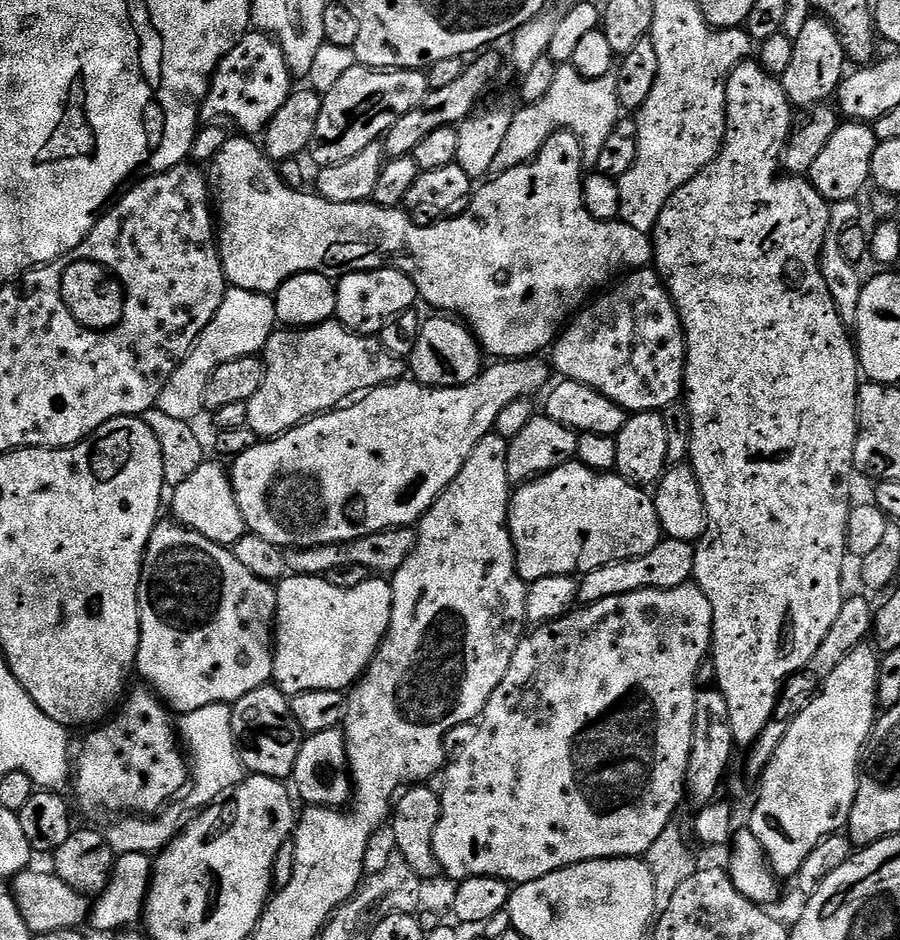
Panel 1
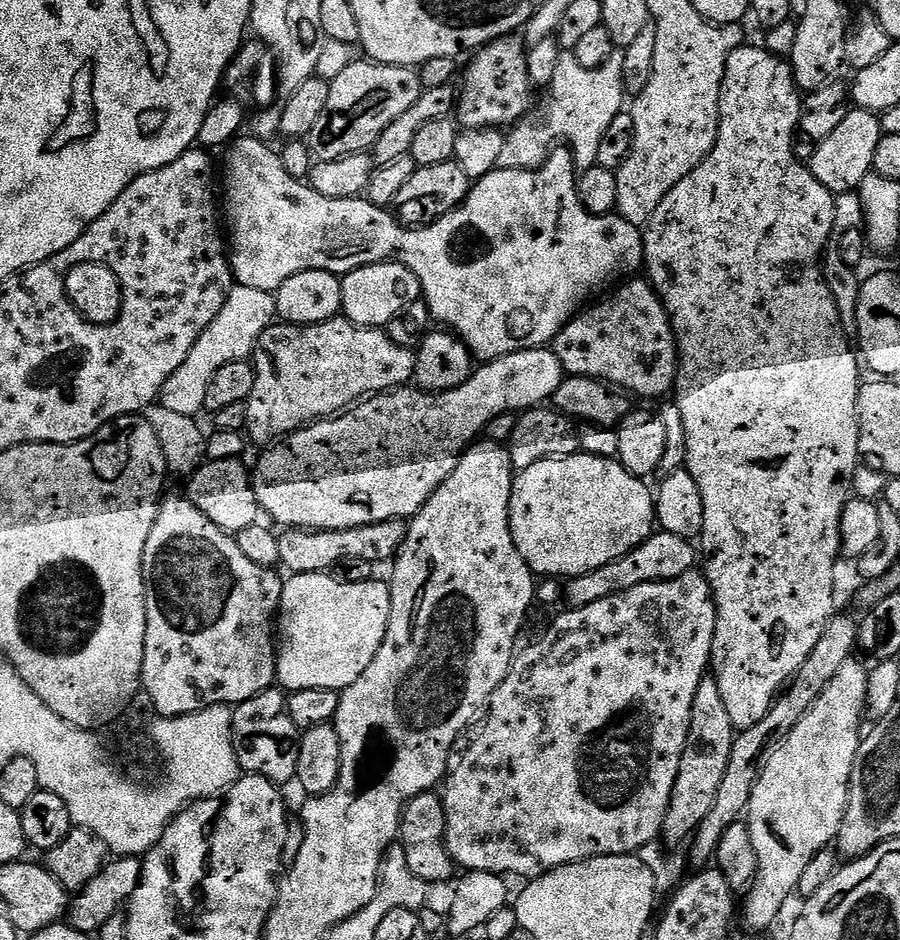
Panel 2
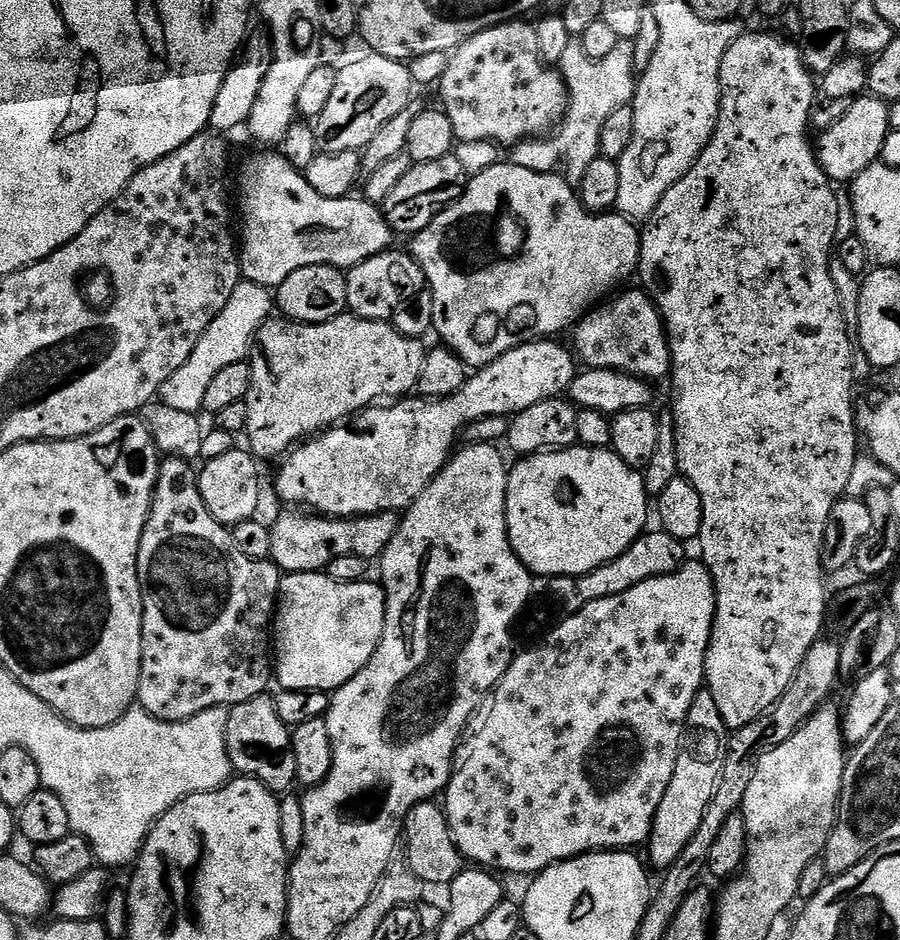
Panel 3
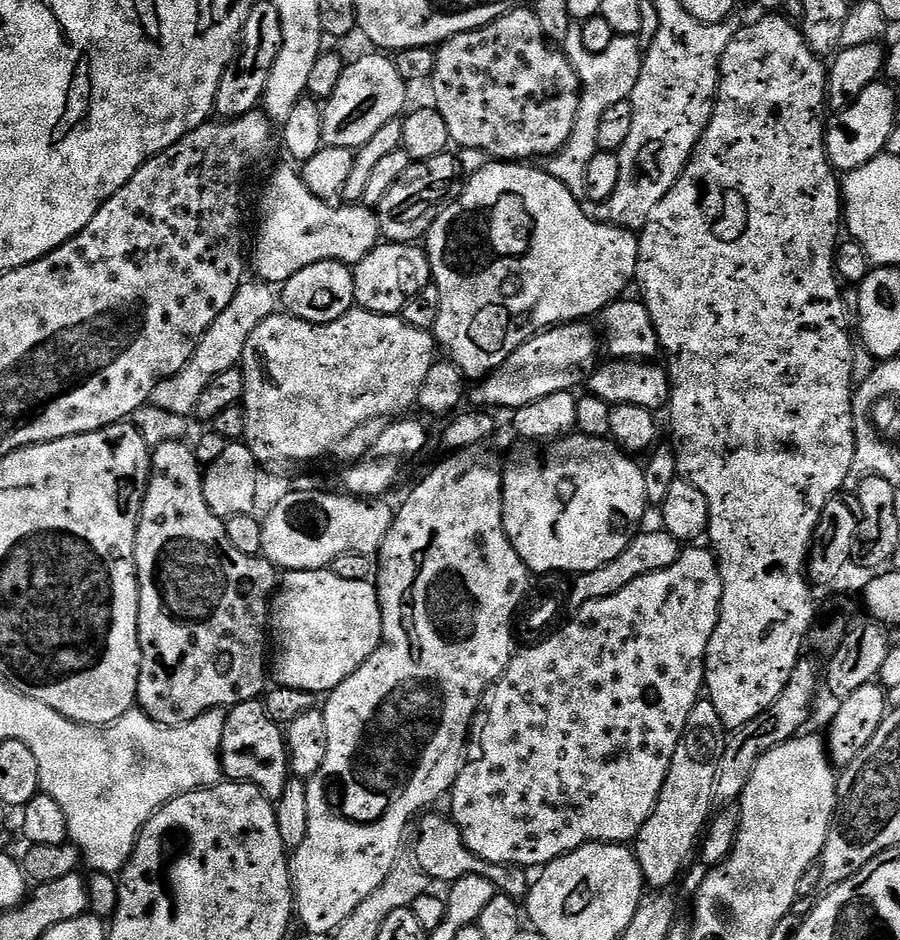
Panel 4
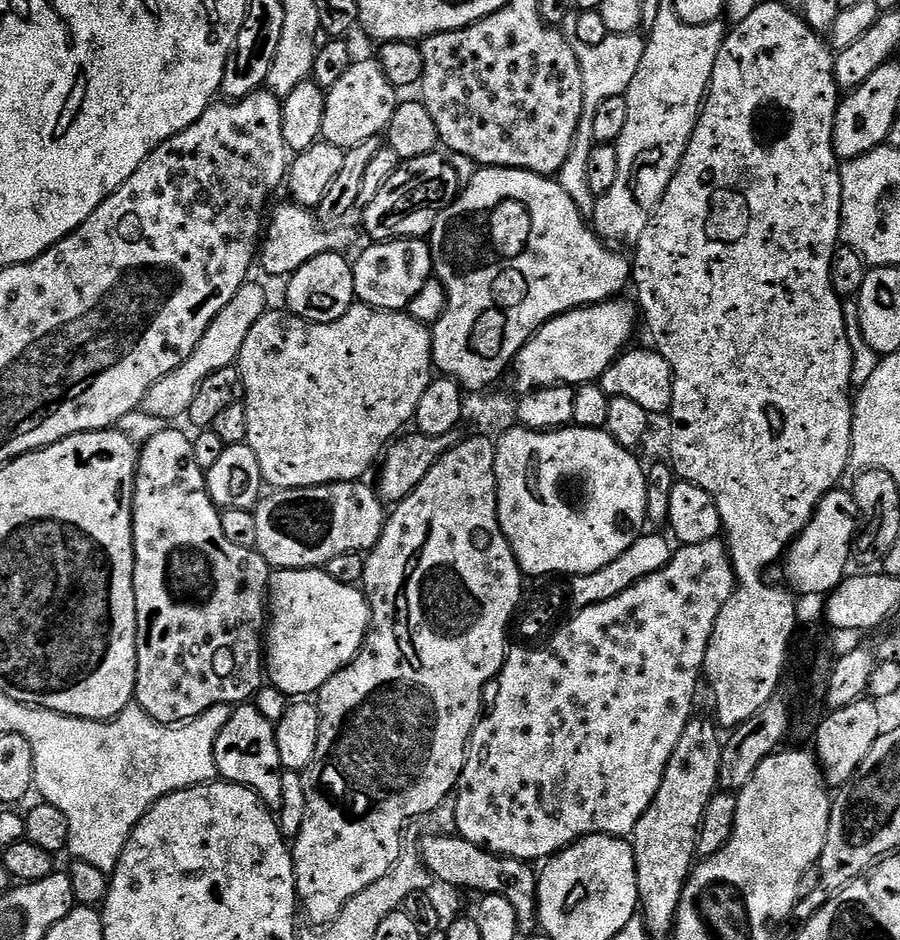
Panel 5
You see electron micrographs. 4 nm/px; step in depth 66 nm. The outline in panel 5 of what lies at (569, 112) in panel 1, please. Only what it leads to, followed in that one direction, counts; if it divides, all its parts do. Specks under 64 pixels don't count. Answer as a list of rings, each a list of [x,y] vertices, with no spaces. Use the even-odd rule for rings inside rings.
[[[631,32],[630,34],[609,35],[606,42],[598,42],[598,46],[586,46],[576,44],[576,57],[582,70],[582,86],[584,87],[584,113],[580,119],[580,128],[576,132],[576,140],[572,144],[570,154],[558,173],[560,185],[574,198],[574,206],[585,218],[590,218],[596,209],[598,197],[590,190],[586,182],[586,161],[590,158],[590,150],[594,146],[592,135],[594,134],[594,114],[602,102],[608,98],[618,98],[627,93],[630,82],[634,82],[634,74],[642,66],[642,54],[646,47],[643,35]]]

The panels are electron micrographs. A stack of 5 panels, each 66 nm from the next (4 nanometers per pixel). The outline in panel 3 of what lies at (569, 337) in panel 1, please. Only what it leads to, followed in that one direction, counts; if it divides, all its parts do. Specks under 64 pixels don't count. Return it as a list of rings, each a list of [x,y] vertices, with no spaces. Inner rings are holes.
[[[623,292],[612,298],[617,300],[601,303],[578,321],[570,332],[571,351],[584,368],[625,372],[649,382],[667,381],[672,371],[672,355],[668,335],[664,333],[664,319],[647,292]]]

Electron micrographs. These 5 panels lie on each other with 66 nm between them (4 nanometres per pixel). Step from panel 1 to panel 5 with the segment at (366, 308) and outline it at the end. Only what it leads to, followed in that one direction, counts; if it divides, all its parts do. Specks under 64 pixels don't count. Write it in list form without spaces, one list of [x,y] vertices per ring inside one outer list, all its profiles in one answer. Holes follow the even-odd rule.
[[[427,239],[419,240],[381,240],[372,242],[367,245],[369,248],[361,254],[360,257],[355,257],[352,265],[352,273],[354,274],[354,290],[356,291],[356,299],[361,304],[369,304],[372,308],[381,308],[387,312],[398,312],[407,309],[408,303],[414,298],[414,294],[418,294],[418,290],[422,290],[422,286],[426,286],[428,280],[433,279],[434,269],[432,267],[432,245]]]

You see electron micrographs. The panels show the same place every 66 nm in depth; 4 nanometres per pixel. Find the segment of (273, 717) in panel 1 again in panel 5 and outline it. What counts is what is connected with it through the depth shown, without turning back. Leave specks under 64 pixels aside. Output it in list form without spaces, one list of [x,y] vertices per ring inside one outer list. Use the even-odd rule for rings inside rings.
[[[249,702],[233,707],[230,722],[222,726],[220,737],[214,746],[216,770],[221,781],[241,784],[260,795],[267,808],[278,810],[282,806],[282,769],[278,758],[276,726],[262,714],[258,714],[255,703]]]

